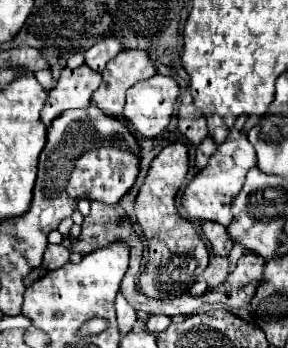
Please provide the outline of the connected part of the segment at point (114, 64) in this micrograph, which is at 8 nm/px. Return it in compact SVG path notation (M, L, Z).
M122 51L102 71L102 85L94 91L92 103L108 115L120 115L124 109L126 91L152 75L156 75L156 69L146 51Z

